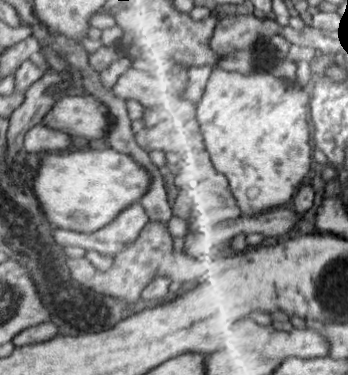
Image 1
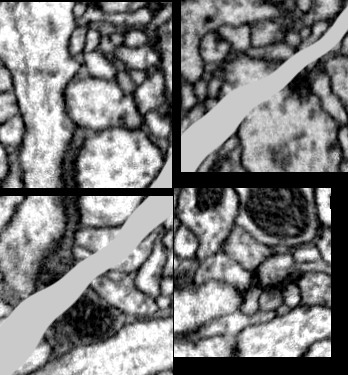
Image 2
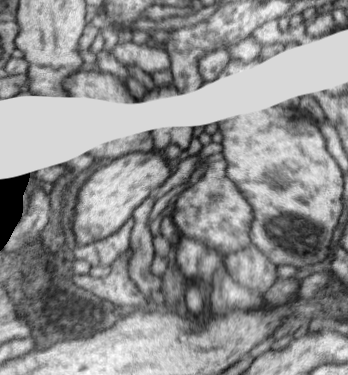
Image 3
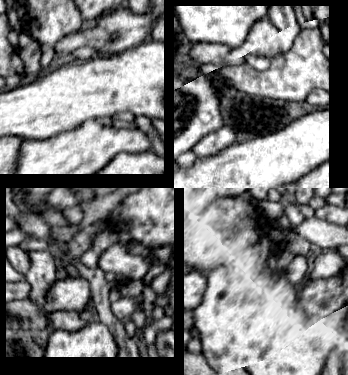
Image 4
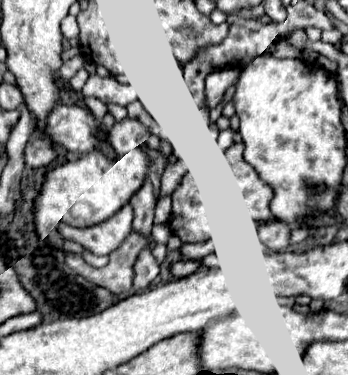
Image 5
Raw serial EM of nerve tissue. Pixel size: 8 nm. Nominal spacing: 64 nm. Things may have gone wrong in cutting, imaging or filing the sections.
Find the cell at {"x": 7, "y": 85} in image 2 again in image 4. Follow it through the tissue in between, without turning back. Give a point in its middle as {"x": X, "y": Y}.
{"x": 20, "y": 259}

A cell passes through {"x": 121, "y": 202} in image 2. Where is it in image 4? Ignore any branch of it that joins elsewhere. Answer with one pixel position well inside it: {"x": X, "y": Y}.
{"x": 224, "y": 10}

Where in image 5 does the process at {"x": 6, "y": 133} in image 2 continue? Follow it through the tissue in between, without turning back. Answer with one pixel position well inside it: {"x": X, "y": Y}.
{"x": 38, "y": 152}

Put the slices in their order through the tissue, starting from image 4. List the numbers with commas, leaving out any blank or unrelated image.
4, 1, 5, 3, 2

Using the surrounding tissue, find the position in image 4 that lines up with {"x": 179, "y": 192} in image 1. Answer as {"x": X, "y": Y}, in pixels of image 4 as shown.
{"x": 306, "y": 14}

